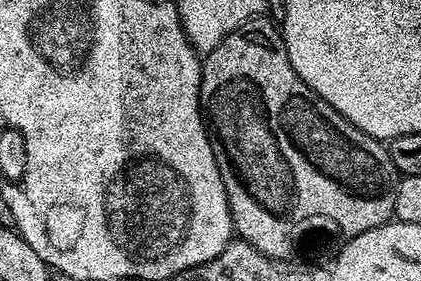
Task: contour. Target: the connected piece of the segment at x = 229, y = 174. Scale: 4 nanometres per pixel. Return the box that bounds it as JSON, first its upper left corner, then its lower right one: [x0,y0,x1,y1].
[200,17,398,263]

